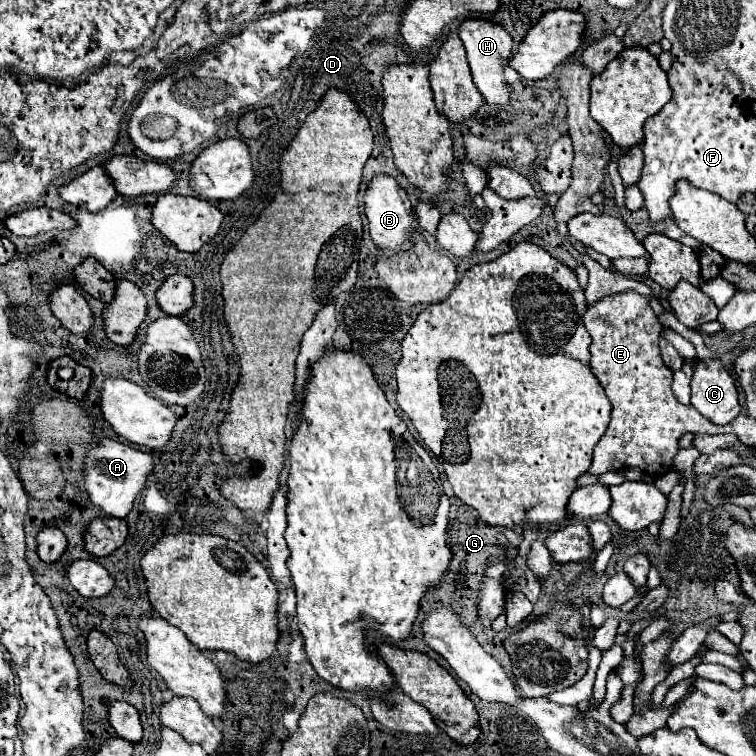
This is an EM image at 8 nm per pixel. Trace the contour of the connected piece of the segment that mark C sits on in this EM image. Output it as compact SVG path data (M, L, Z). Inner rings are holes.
M695 359L691 377L691 405L709 421L725 425L741 413L733 377L719 359Z

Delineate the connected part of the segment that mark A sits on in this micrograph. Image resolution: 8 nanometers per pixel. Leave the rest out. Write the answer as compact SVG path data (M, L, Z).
M103 439L83 455L83 461L81 461L83 491L87 493L87 499L107 515L125 519L133 507L137 493L145 489L145 481L151 471L153 471L151 453L135 449L133 445L127 445L121 441Z

